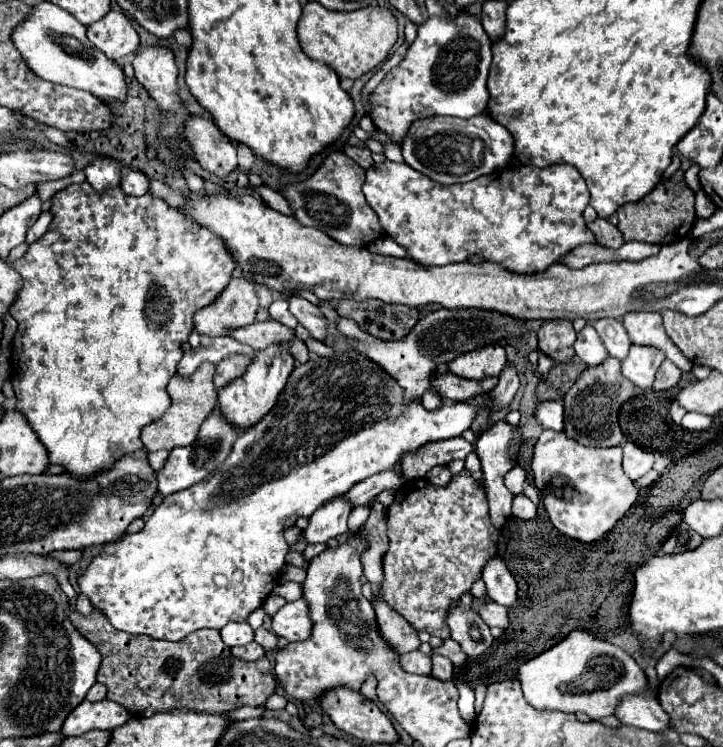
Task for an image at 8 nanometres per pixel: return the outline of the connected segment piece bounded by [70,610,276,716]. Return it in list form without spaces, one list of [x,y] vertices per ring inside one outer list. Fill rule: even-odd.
[[[98,610],[90,616],[72,612],[70,622],[102,654],[98,682],[108,688],[106,698],[124,706],[132,716],[152,716],[172,708],[224,714],[242,706],[264,706],[276,692],[276,676],[270,660],[264,656],[262,660],[246,662],[232,656],[220,638],[220,630],[192,632],[192,636],[172,644],[120,632]]]

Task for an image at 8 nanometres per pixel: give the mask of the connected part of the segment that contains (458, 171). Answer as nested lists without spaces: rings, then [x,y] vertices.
[[[478,114],[468,120],[462,118],[416,120],[402,142],[404,160],[418,172],[424,172],[434,182],[444,186],[470,182],[478,176],[502,170],[512,158],[512,154],[514,154],[512,134],[486,114]]]

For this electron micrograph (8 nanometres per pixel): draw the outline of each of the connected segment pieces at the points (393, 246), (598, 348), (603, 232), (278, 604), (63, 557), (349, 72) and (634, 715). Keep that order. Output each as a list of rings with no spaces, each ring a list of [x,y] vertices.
[[[382,236],[380,240],[372,242],[368,246],[368,250],[372,250],[372,254],[384,254],[384,256],[394,256],[394,258],[406,258],[408,250],[400,244],[396,244],[390,236]]]
[[[586,324],[582,328],[582,332],[578,334],[578,340],[576,340],[574,348],[576,348],[576,356],[580,356],[588,366],[596,366],[596,364],[600,364],[608,356],[606,348],[600,342],[598,334],[594,332],[592,324]]]
[[[594,220],[588,224],[588,228],[594,232],[596,236],[596,242],[604,248],[612,248],[612,250],[618,250],[622,244],[624,244],[624,238],[620,234],[620,230],[616,226],[612,226],[608,220]]]
[[[270,594],[268,596],[268,600],[264,602],[264,606],[262,606],[262,610],[268,614],[268,616],[274,616],[282,606],[286,604],[286,600],[282,598],[282,596],[276,596],[276,594]]]
[[[64,550],[64,552],[52,552],[50,554],[52,558],[56,558],[56,560],[60,560],[60,562],[64,562],[64,564],[76,564],[80,558],[82,558],[82,550]]]
[[[308,2],[298,22],[298,40],[308,58],[324,62],[340,78],[360,78],[382,64],[398,38],[398,22],[388,8],[368,6],[356,12],[332,12],[322,4]]]
[[[647,686],[646,692],[640,696],[626,696],[616,708],[616,718],[622,724],[646,728],[646,730],[672,730],[670,716],[664,712],[660,702],[652,696],[657,691],[656,687]]]

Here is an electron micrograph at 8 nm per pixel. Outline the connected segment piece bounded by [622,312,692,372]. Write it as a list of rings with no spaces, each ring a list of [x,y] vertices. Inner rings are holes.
[[[628,312],[622,318],[622,324],[632,340],[632,344],[656,346],[666,352],[666,358],[672,360],[682,372],[690,372],[692,362],[688,362],[676,344],[668,338],[662,326],[662,316],[658,312]]]

